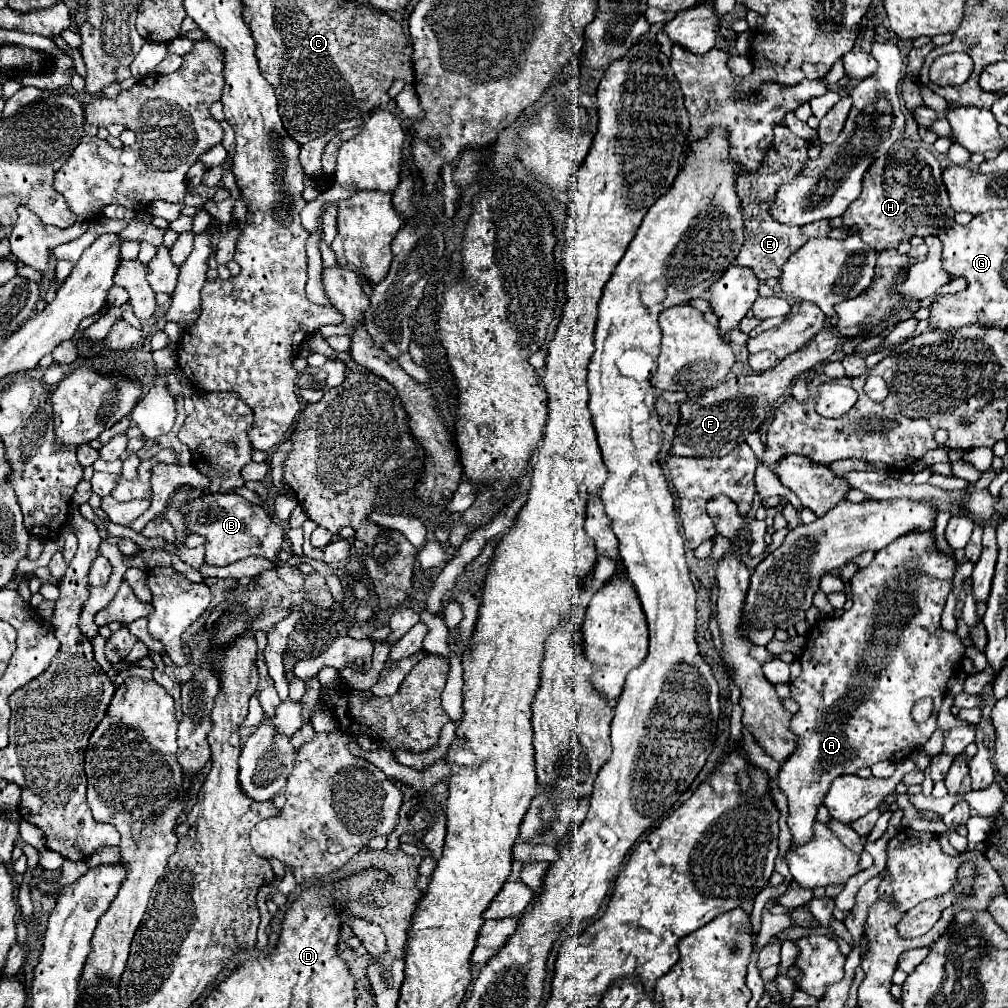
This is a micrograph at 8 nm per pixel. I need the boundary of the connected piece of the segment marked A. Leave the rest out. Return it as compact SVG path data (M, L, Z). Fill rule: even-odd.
M912 530L878 550L866 568L858 568L850 580L854 604L848 612L840 618L818 620L808 630L806 648L800 654L802 672L790 684L792 700L800 706L790 728L800 736L800 742L778 772L778 788L786 796L790 810L786 824L792 834L792 846L802 846L814 838L816 814L834 778L854 774L858 768L870 768L882 760L892 760L896 754L898 760L904 760L924 746L938 728L936 714L946 696L946 682L960 670L966 650L958 634L946 632L940 626L940 614L952 590L954 570L954 554L944 554L936 548L934 532ZM924 696L934 700L934 712L928 722L916 724L910 710L912 704Z

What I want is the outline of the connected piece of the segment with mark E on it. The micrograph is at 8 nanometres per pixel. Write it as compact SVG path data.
M782 124L774 132L774 146L768 150L762 166L758 168L756 174L740 174L736 178L736 194L740 198L740 208L742 208L742 218L744 218L744 246L736 256L736 264L750 268L758 280L768 280L768 278L778 278L782 272L782 264L792 256L800 246L804 246L810 238L826 238L830 234L828 222L814 222L810 226L782 226L778 222L772 222L768 216L770 202L774 202L774 194L782 182L788 182L802 170L804 162L808 160L808 148L810 144L802 138L796 138L790 134L790 130Z

